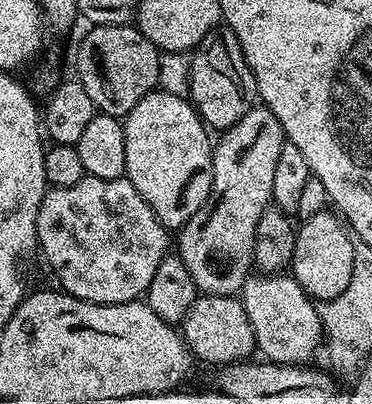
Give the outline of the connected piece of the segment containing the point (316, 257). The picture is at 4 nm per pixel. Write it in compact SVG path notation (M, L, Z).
M312 214L308 222L299 223L296 232L290 274L313 300L336 298L346 292L346 284L350 284L354 272L356 242L349 227L332 214Z

